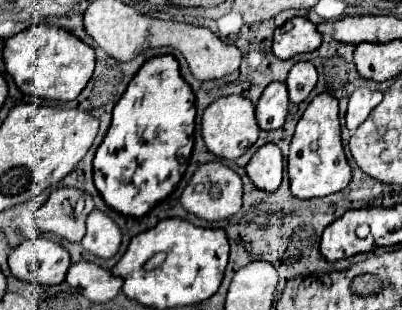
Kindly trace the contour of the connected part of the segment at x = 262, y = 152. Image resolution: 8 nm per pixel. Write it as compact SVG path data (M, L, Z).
M264 144L262 148L258 148L252 160L248 162L246 172L258 190L264 192L278 190L284 172L284 158L278 146Z

